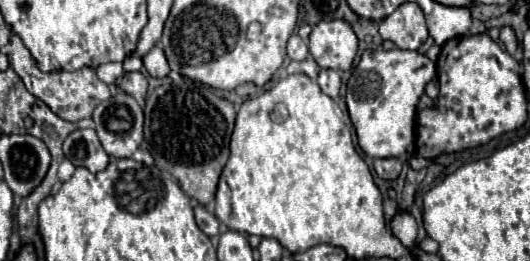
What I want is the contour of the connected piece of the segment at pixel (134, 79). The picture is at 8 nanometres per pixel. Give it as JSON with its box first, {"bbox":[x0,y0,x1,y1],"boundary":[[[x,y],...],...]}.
{"bbox":[119,73,147,105],"boundary":[[[125,73],[119,79],[119,87],[129,93],[131,97],[135,97],[135,101],[139,101],[139,105],[145,105],[145,95],[147,95],[147,79],[143,73]]]}

